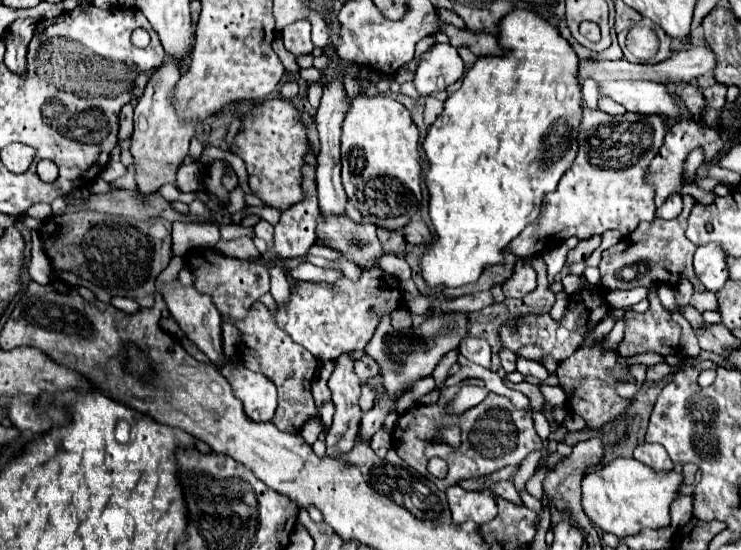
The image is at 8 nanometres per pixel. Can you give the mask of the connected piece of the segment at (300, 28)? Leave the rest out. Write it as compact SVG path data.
M294 22L288 24L282 30L282 40L288 52L292 52L294 56L302 56L302 54L312 54L314 44L310 40L310 24L308 22Z

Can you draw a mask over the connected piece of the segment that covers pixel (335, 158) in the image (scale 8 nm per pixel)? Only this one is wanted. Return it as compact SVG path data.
M334 80L328 82L324 88L324 96L320 108L316 112L316 128L320 134L320 154L318 154L318 168L316 168L316 184L318 184L318 200L320 200L320 214L322 216L344 216L346 214L346 192L340 180L340 128L346 116L348 104L344 102L344 86L342 82Z

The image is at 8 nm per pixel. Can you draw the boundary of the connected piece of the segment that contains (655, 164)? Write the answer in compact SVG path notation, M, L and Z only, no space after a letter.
M680 120L680 122L676 122L676 124L666 132L664 144L662 144L660 152L654 156L652 164L648 166L648 176L646 176L648 184L652 184L652 186L656 188L656 198L654 198L654 200L656 200L656 206L662 206L662 202L664 202L672 192L676 192L676 190L678 190L680 194L690 194L692 198L696 198L696 200L702 202L702 204L710 204L710 202L716 198L714 192L704 192L704 190L696 188L692 182L680 184L682 172L684 172L684 160L686 160L688 152L694 150L696 146L702 146L702 148L704 148L704 152L706 152L706 162L710 162L710 160L722 150L724 142L722 142L720 134L716 134L716 130L712 130L712 128L702 128L702 126L700 126L698 122L694 122L694 120Z

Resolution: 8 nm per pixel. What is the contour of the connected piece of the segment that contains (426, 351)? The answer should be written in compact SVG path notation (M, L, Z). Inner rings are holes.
M390 314L380 316L380 324L378 324L372 340L366 344L366 354L372 356L380 364L380 374L384 378L384 386L388 392L384 396L380 396L376 406L362 416L360 436L358 436L360 442L370 444L372 436L382 428L386 412L396 410L396 404L392 402L392 398L396 394L400 394L414 380L430 376L432 370L436 368L436 364L440 362L440 358L448 350L456 348L462 342L462 338L466 338L466 328L468 328L466 314L432 314L422 326L412 326L402 332L396 332L392 328Z

